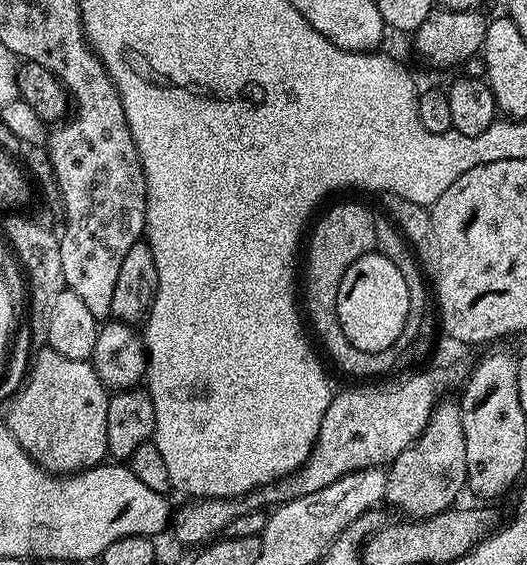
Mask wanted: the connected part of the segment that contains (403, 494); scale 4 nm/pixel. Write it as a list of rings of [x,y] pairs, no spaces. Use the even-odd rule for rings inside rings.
[[[439,401],[421,436],[388,466],[385,501],[414,520],[430,518],[451,509],[457,503],[454,501],[458,493],[468,486],[468,448],[464,440],[462,408],[457,401],[446,401]]]

